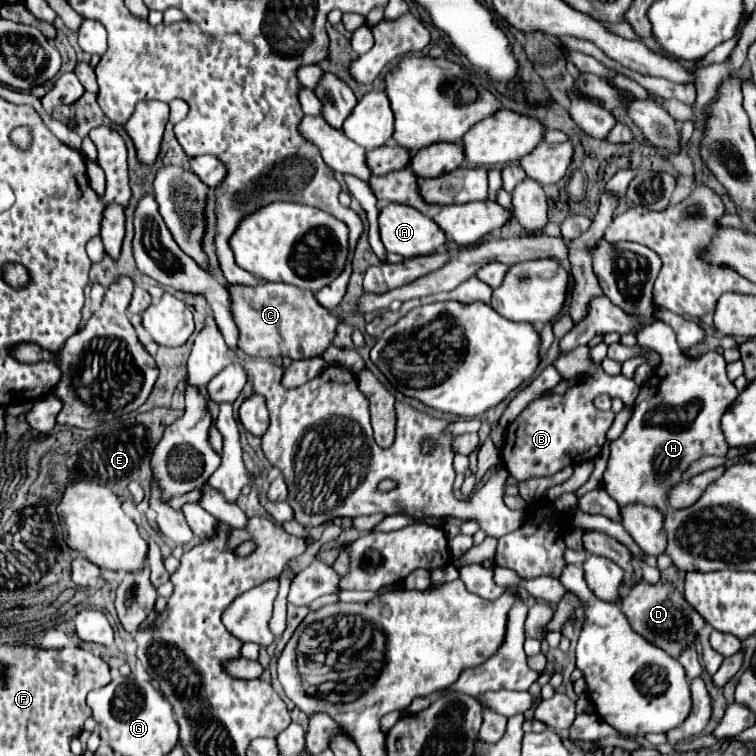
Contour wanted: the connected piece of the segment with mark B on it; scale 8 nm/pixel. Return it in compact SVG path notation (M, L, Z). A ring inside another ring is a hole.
M580 345L568 353L560 353L554 367L564 379L576 375L588 375L584 385L574 385L566 389L564 395L552 393L542 399L532 401L510 427L506 429L506 443L502 447L502 459L508 473L516 481L526 481L532 477L546 477L560 471L564 465L576 465L582 461L592 461L598 457L602 445L606 443L606 433L612 427L612 413L604 413L594 407L592 399L596 395L608 394L620 397L624 405L632 405L640 387L624 375L606 375L600 365L592 363L588 357L588 347Z

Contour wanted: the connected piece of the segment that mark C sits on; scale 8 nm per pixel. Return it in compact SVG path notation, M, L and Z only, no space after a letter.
M264 283L256 287L234 285L228 289L232 293L234 321L240 329L238 345L246 355L258 359L320 357L334 341L338 325L344 323L342 317L336 317L326 307L322 307L312 293L306 293L294 285Z

